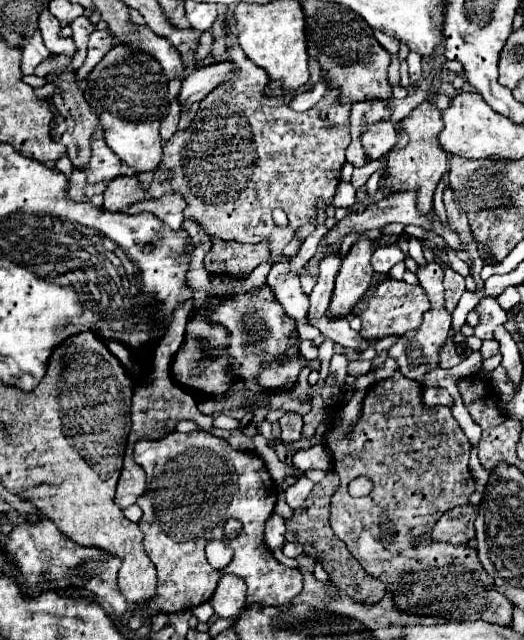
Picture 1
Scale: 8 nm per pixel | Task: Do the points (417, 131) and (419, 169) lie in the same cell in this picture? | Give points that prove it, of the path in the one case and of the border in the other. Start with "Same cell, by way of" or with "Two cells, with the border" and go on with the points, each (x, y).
Same cell, by way of (428, 141), (428, 167)

